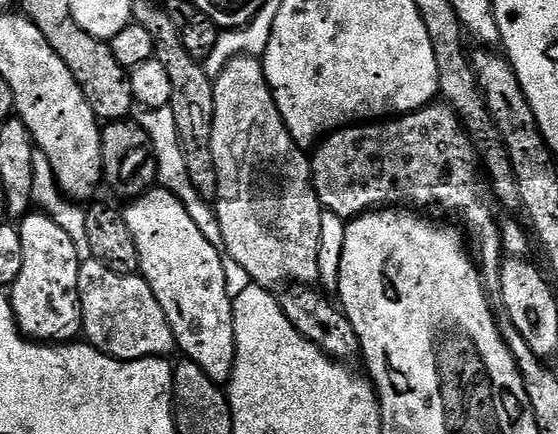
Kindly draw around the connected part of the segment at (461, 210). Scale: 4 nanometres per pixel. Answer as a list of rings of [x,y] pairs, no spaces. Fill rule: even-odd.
[[[437,101],[388,121],[369,121],[364,125],[342,127],[316,144],[311,155],[311,166],[317,199],[324,210],[335,213],[340,219],[355,219],[374,209],[425,209],[421,207],[442,207],[447,214],[457,215],[456,222],[471,240],[475,262],[481,272],[481,282],[489,289],[500,288],[505,249],[501,240],[499,216],[493,212],[494,204],[479,170],[479,152],[469,138],[465,124],[448,103]]]

